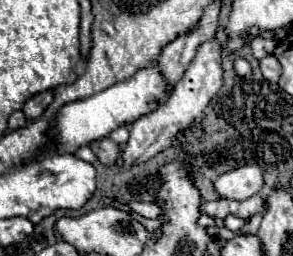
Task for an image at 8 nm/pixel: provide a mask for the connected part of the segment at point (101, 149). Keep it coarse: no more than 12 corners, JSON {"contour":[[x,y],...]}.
{"contour":[[110,138],[92,142],[90,148],[106,166],[116,164],[118,144]]}

